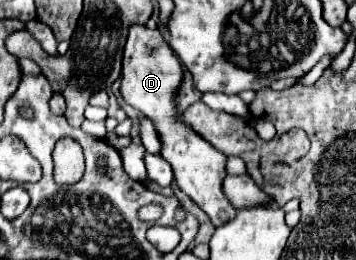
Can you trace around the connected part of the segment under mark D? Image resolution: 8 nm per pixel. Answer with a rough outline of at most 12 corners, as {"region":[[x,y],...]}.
{"region":[[131,24],[121,94],[155,122],[177,186],[219,228],[227,156],[177,120],[181,64]]}

